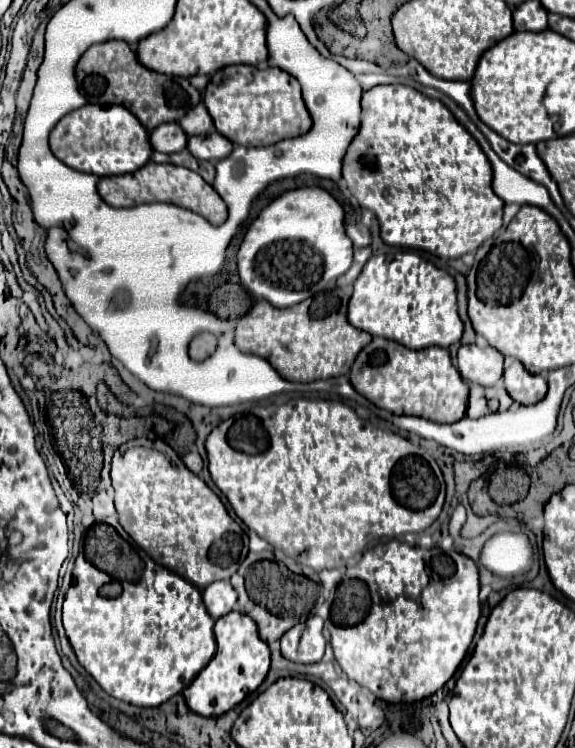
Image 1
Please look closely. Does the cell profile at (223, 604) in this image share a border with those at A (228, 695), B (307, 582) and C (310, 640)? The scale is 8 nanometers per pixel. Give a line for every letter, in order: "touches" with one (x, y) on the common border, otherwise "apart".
A: touches (225, 614)
B: touches (236, 594)
C: apart

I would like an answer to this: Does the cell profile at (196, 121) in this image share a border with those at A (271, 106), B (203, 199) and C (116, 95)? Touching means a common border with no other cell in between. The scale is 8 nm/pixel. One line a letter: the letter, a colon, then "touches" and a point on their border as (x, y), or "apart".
A: touches (210, 115)
B: apart
C: touches (189, 109)

